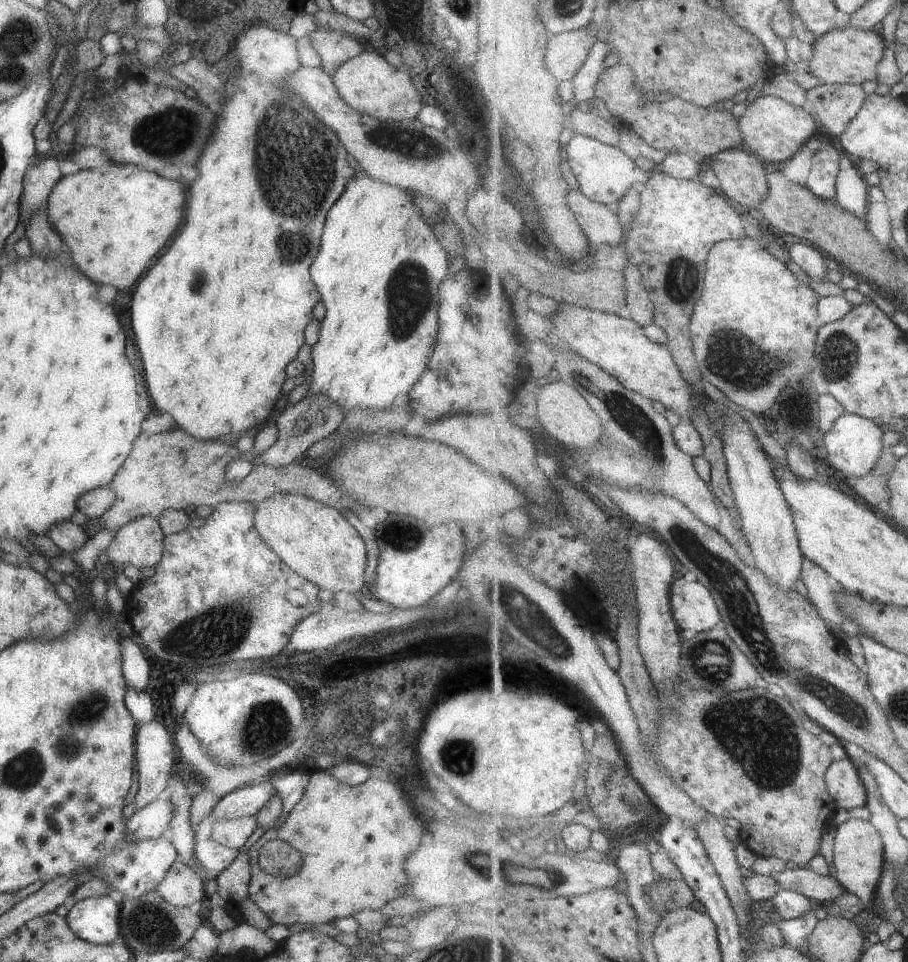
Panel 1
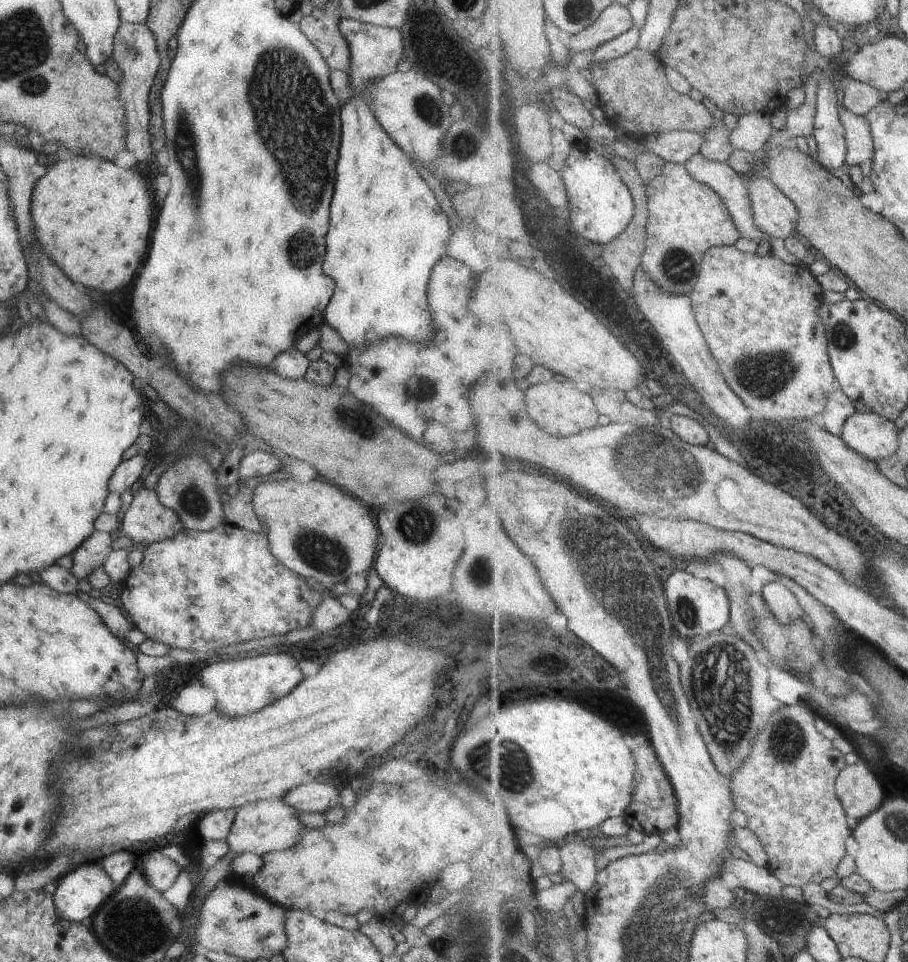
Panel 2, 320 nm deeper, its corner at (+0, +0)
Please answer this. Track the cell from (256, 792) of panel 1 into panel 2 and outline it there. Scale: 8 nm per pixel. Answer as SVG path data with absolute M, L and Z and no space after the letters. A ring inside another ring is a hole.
M311 781L300 784L282 798L299 813L326 813L339 804L339 788L332 783Z

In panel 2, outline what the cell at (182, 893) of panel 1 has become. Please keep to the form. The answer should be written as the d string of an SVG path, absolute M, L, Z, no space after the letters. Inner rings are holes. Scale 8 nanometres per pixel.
M151 850L145 858L138 858L138 868L145 880L159 892L167 890L173 884L181 867L163 855L159 850Z

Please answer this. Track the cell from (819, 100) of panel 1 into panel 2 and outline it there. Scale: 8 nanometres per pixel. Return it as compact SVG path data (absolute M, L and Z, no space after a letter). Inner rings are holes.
M843 78L843 83L843 106L855 114L865 117L882 101L880 91L874 86L853 78Z

